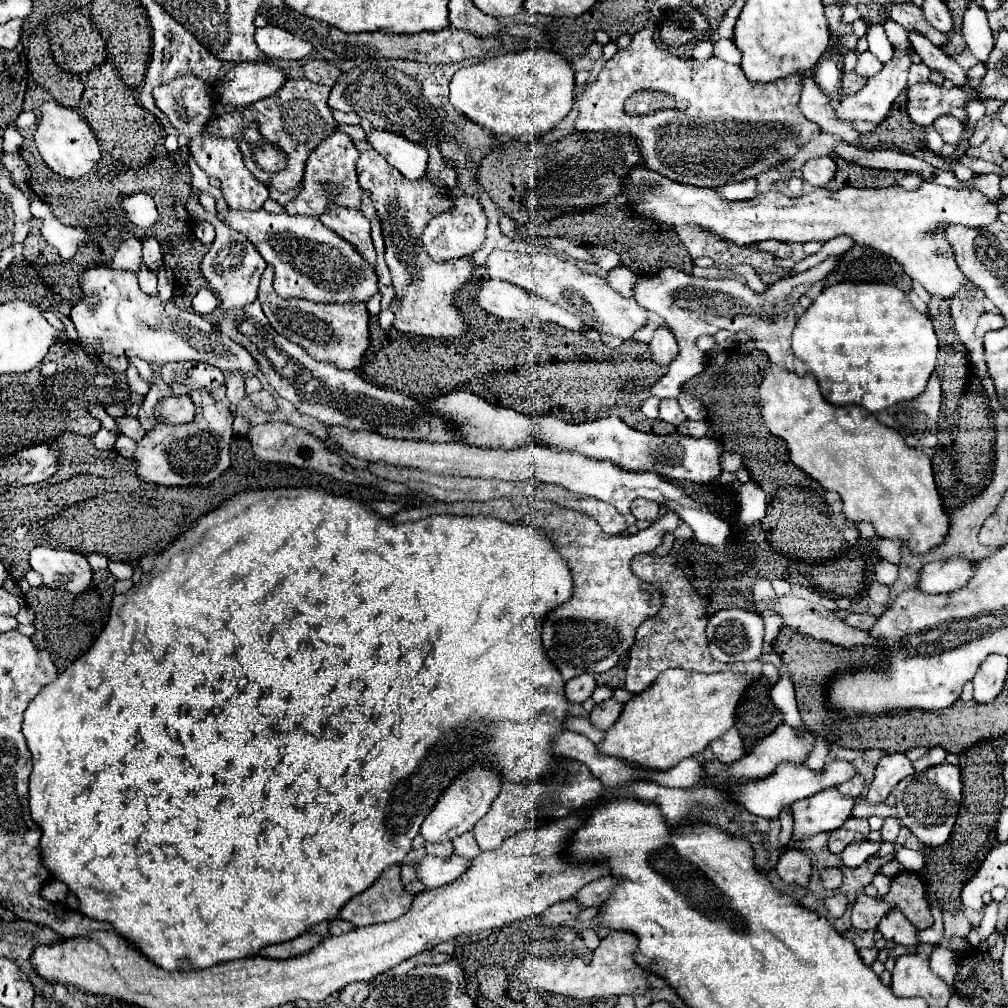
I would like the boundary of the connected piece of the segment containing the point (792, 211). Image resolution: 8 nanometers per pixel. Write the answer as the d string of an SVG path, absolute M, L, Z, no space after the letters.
M636 166L634 170L630 170L630 174L624 180L624 196L630 198L630 202L634 202L634 210L640 218L652 218L656 222L664 222L668 226L676 226L676 224L696 224L702 228L708 228L712 232L716 232L720 238L738 244L738 246L748 246L748 244L756 244L756 242L764 242L764 240L780 240L780 242L828 242L830 238L836 238L840 234L850 236L856 244L866 244L870 248L876 248L892 258L896 258L906 274L920 282L928 294L940 294L942 298L954 298L960 294L968 294L968 286L970 280L962 274L962 270L956 266L954 256L952 256L952 248L944 238L944 230L936 230L938 222L948 222L948 224L962 224L962 226L970 226L970 228L984 228L990 226L994 222L994 218L998 218L1000 210L998 210L998 200L988 200L982 192L978 192L976 188L948 188L948 186L938 186L938 184L930 184L924 182L918 190L900 190L900 188L882 188L882 190L874 190L874 188L852 188L846 186L842 190L826 190L826 188L816 188L810 194L798 196L798 198L788 198L784 194L778 192L768 192L764 196L758 196L754 200L744 200L744 202L728 202L724 198L720 198L714 190L708 188L696 188L696 186L686 186L686 184L678 184L672 182L670 178L664 178L648 168Z

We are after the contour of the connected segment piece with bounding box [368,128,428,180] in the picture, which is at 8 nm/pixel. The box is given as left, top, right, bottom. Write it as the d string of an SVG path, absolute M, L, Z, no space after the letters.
M372 128L368 134L368 144L382 154L388 164L400 170L406 178L420 178L426 172L428 164L428 152L416 142L410 142L408 138L400 134L392 134L388 130L376 130Z

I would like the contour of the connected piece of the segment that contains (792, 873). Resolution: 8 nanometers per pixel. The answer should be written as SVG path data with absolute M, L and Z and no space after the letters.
M798 848L786 850L778 860L778 874L786 884L808 886L812 862L810 856Z

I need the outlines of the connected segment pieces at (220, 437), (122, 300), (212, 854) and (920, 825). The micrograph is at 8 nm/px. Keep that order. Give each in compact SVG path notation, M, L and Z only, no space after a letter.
M212 404L202 410L196 408L196 416L188 424L180 426L164 426L158 424L152 432L148 432L136 446L132 458L136 462L136 474L142 482L160 484L160 486L192 486L192 484L208 484L216 480L230 466L230 438L232 438L232 412L224 404Z
M92 264L82 270L78 276L80 288L84 296L78 300L78 304L70 312L70 320L74 322L74 328L78 332L78 342L84 346L88 354L112 354L112 356L124 356L124 358L142 358L150 364L166 364L166 362L180 362L180 360L198 360L208 362L222 372L228 370L242 370L248 376L258 376L258 364L252 360L252 356L236 342L232 342L228 336L220 334L216 326L212 326L208 320L194 312L180 310L172 300L164 302L158 294L150 296L144 294L138 286L138 278L132 272L116 270L110 264Z
M308 486L250 490L224 500L218 508L200 516L200 520L192 528L188 528L180 538L168 544L162 550L162 554L154 560L154 568L148 574L144 574L140 584L130 588L126 594L118 594L112 598L108 622L100 632L100 636L96 638L96 642L92 644L92 648L76 662L72 662L52 684L42 688L24 712L22 734L26 736L34 762L34 770L30 776L30 812L34 822L40 822L42 828L40 846L42 846L44 866L78 896L80 900L78 910L84 916L110 922L118 930L118 934L128 938L142 954L148 954L148 958L154 960L158 966L164 966L164 970L176 970L178 966L186 966L188 970L190 968L200 970L200 968L216 966L220 962L254 956L266 944L292 940L304 934L310 926L336 918L340 908L350 898L354 898L356 894L372 886L386 868L404 862L406 854L410 852L410 844L420 830L420 824L432 812L438 796L452 784L454 776L460 776L464 770L468 770L468 766L472 766L472 758L476 762L486 762L486 764L490 762L490 768L502 776L502 782L510 780L510 782L532 784L532 782L544 782L568 774L568 770L558 770L556 766L558 756L552 752L552 742L564 730L564 722L568 718L570 702L564 694L566 682L556 670L556 666L546 658L540 636L542 636L542 620L550 610L568 602L568 598L572 596L572 586L574 580L568 562L560 558L548 534L536 524L508 524L488 516L456 516L456 514L430 516L416 522L396 524L388 518L382 518L378 512L370 510L370 506L366 506L364 502L356 502L344 496L334 496L322 488L308 488Z
M948 762L930 766L920 774L916 772L904 778L894 788L894 792L900 820L906 828L914 832L914 836L918 836L918 840L922 840L926 846L940 846L948 840L962 800L962 778L958 766L952 766Z

